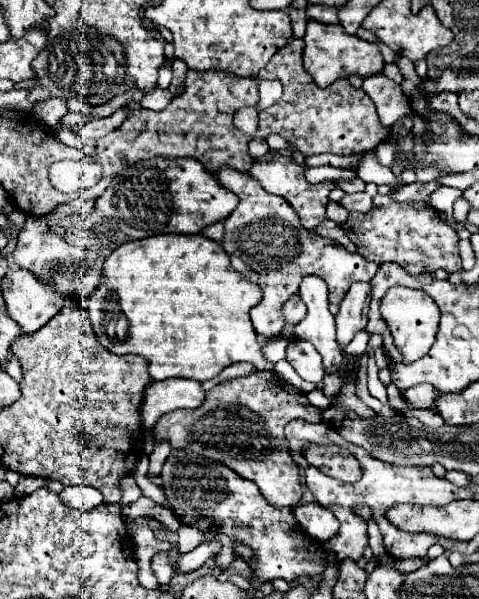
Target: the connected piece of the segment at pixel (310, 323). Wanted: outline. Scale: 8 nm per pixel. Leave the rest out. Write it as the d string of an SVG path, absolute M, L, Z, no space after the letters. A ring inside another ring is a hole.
M309 275L303 279L299 295L307 305L307 317L293 327L293 337L313 343L323 357L325 373L337 373L343 351L335 341L335 317L329 313L327 285L323 279Z

